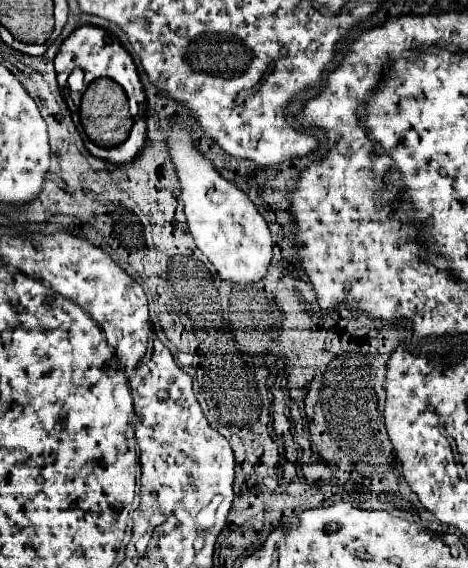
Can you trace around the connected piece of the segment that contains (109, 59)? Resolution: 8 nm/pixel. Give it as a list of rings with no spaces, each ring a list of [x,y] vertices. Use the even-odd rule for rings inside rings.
[[[81,26],[77,28],[61,46],[57,58],[55,58],[55,72],[57,72],[57,82],[59,88],[73,96],[73,92],[67,90],[67,76],[73,72],[73,68],[81,68],[85,72],[85,82],[89,84],[93,78],[103,78],[103,76],[139,76],[137,68],[133,64],[133,58],[127,54],[127,50],[119,42],[107,42],[107,40],[117,40],[113,34],[109,34],[103,28],[97,26]]]

